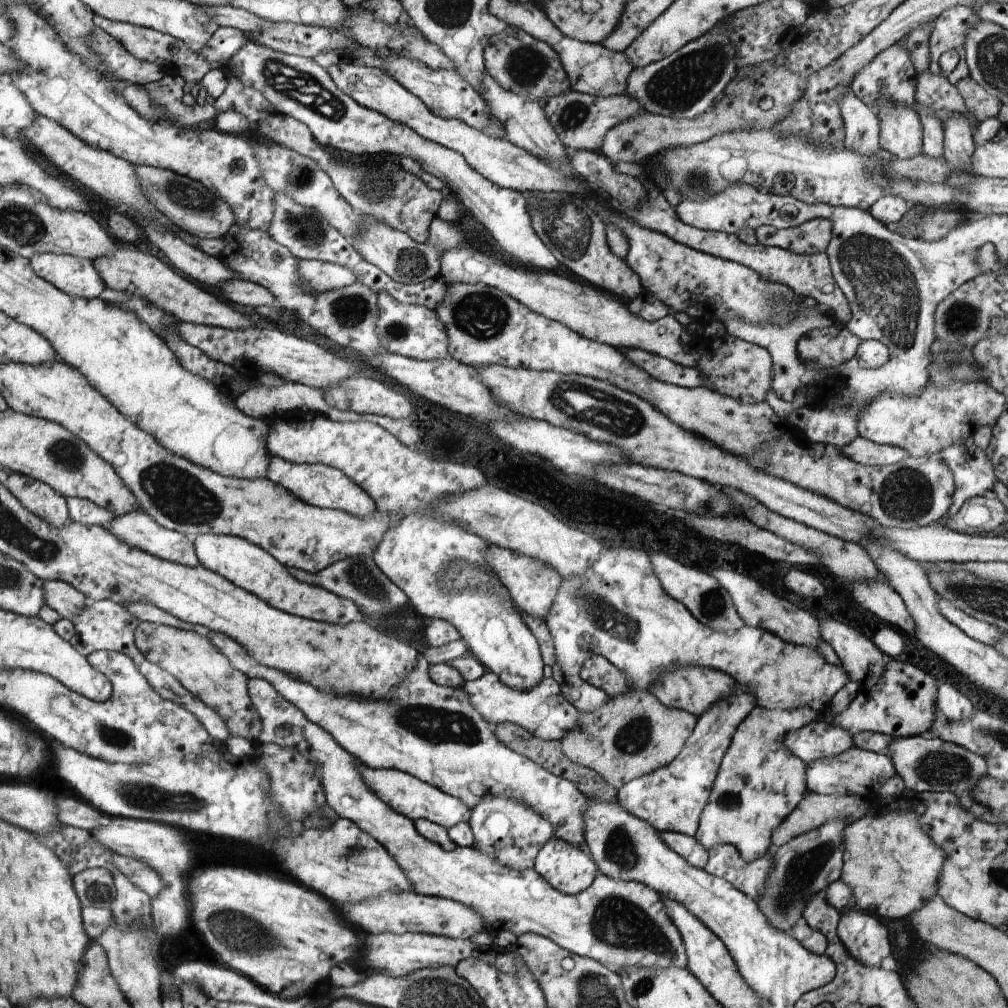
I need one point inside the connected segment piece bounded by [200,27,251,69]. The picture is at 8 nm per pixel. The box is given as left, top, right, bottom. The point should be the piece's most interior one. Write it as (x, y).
(225, 42)

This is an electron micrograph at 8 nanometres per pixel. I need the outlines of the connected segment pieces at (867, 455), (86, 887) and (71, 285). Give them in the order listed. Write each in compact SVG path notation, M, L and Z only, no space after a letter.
M859 434L841 449L842 454L854 460L854 462L863 464L864 466L882 466L896 464L900 460L908 457L909 454L905 450L895 445L883 445L876 443Z
M105 868L85 869L75 874L75 889L83 907L112 910L118 895L115 877Z
M42 253L32 256L30 262L40 277L68 296L95 299L105 289L100 273L89 258Z

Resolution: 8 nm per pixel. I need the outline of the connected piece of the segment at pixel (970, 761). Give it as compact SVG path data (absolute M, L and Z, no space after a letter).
M918 735L894 738L890 742L890 750L890 758L897 774L902 778L905 788L912 793L952 792L959 796L970 792L984 776L988 775L983 756L938 737Z

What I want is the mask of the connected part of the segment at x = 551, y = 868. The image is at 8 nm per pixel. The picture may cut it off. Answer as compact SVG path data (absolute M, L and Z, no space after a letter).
M555 836L544 844L533 869L548 880L552 888L571 895L586 891L599 872L590 852Z

